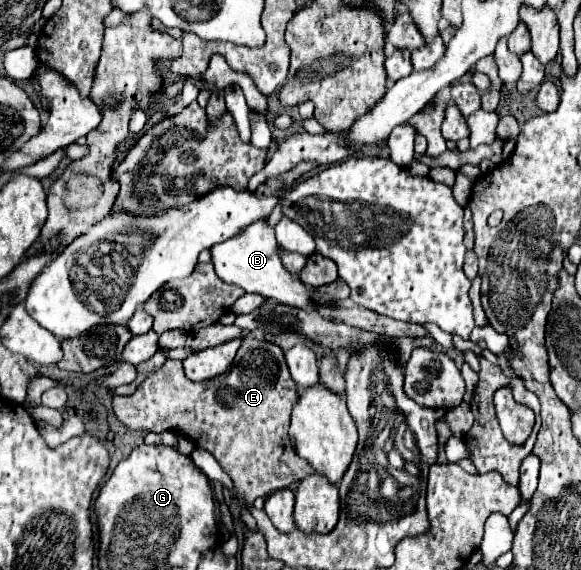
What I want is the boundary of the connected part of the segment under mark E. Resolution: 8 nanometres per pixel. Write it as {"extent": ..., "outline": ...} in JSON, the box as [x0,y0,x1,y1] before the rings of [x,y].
{"extent":[112,336,314,520],"outline":[[[248,336],[244,340],[244,354],[240,352],[238,356],[244,356],[244,366],[240,362],[232,364],[226,378],[208,380],[206,388],[204,382],[190,382],[184,376],[182,361],[168,359],[132,396],[114,396],[112,406],[116,418],[132,430],[164,432],[178,428],[196,446],[208,450],[234,482],[238,498],[230,504],[230,512],[240,520],[240,512],[248,512],[256,498],[288,488],[314,470],[294,452],[288,436],[290,414],[298,402],[298,392],[290,382],[280,346]]]}

